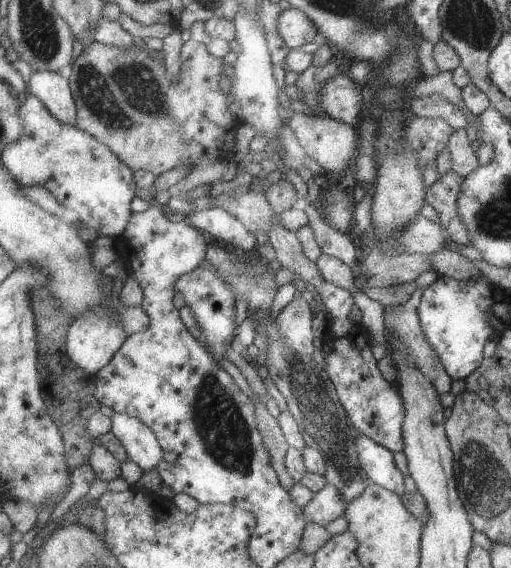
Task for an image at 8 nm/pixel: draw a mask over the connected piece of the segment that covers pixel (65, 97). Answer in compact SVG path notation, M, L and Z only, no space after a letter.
M35 72L31 75L29 89L59 121L78 127L78 105L67 72Z

